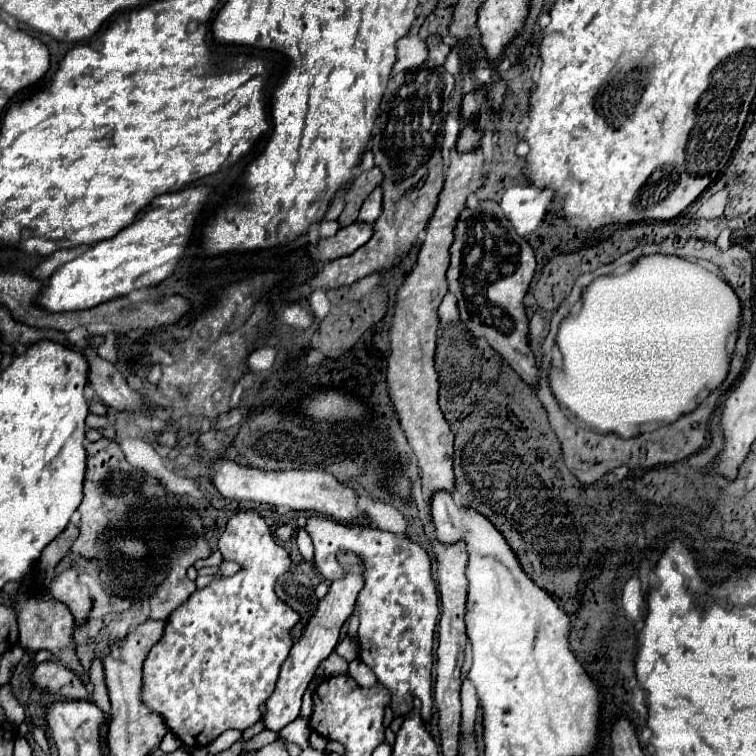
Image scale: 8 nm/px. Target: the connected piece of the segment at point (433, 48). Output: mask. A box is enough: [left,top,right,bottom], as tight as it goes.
[427,35,451,65]

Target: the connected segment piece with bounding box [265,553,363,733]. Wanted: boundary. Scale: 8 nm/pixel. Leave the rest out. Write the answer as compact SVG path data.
M339 553L339 561L345 565L347 569L347 577L333 581L329 585L329 593L325 595L325 599L319 601L317 613L311 617L311 621L305 625L305 633L301 635L301 641L297 641L291 647L291 653L287 657L287 661L283 663L283 669L279 673L279 681L275 687L275 693L269 697L267 701L267 715L265 715L265 727L271 731L281 731L283 727L287 727L291 721L295 721L299 717L299 709L301 709L301 697L309 685L309 681L313 679L319 663L335 649L337 641L339 641L339 631L341 625L349 619L349 615L353 613L353 605L357 599L357 593L363 589L363 577L361 577L361 563L355 555L347 553Z

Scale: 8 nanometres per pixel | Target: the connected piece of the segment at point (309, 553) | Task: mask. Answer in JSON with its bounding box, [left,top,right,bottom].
[297,528,314,564]

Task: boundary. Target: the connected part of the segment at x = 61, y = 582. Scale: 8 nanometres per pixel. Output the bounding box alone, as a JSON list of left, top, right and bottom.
[51,567,93,627]

